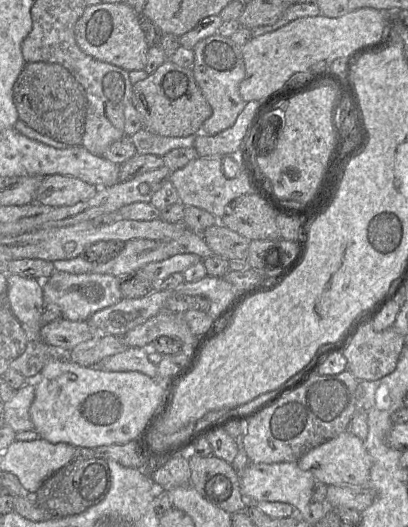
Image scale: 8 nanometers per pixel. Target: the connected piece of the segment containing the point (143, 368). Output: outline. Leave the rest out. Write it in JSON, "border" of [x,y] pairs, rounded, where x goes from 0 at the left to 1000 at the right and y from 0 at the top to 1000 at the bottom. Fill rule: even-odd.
{"border":[[[368,653],[358,658],[311,658],[301,668],[248,683],[240,696],[262,704],[336,704],[387,717],[387,696],[363,681]]]}

